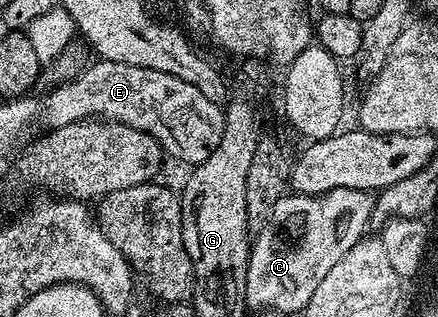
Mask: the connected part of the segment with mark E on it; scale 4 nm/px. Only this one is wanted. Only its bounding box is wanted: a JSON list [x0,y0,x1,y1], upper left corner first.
[41,59,224,165]

